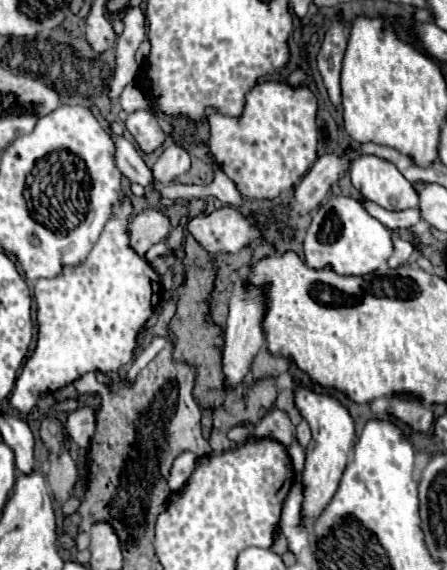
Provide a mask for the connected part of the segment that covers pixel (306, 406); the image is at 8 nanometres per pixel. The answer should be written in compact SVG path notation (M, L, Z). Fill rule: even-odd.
M299 381L293 383L293 401L295 407L299 409L301 417L309 423L313 431L313 439L307 445L307 461L305 469L301 475L297 475L303 485L305 485L305 501L303 501L303 517L305 521L311 517L317 517L331 497L335 495L339 487L339 479L343 475L343 469L349 459L349 451L353 447L353 437L355 437L355 423L347 411L345 405L341 405L335 397L325 395L325 393L315 393L309 387L303 387Z

